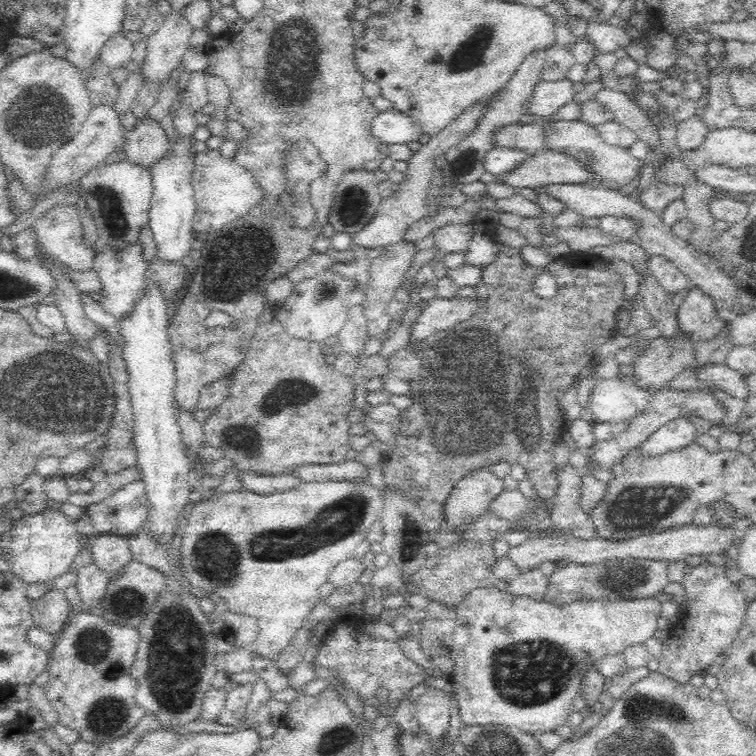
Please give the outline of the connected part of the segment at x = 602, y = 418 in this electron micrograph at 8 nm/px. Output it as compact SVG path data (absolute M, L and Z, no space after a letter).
M607 378L594 385L587 407L595 422L629 422L650 406L651 395L624 379Z

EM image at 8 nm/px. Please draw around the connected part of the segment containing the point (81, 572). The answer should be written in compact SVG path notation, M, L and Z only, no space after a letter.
M94 559L90 564L80 566L78 570L76 569L76 574L77 582L74 587L77 588L82 602L81 612L88 612L96 607L99 600L104 596L109 574L100 569Z

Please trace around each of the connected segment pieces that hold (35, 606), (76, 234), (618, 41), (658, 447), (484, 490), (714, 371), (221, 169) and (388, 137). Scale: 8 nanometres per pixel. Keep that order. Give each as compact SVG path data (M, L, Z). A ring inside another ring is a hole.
M56 588L31 601L29 613L34 625L46 629L54 636L62 630L66 620L73 614L64 591Z
M63 203L52 208L33 224L33 230L39 244L48 252L52 259L56 259L56 262L62 264L62 266L70 266L79 272L93 268L98 253L93 249L93 246L87 244L75 206Z
M590 21L587 24L586 34L588 39L600 53L614 53L618 48L626 48L632 44L634 36L629 36L627 31L612 26L606 21Z
M676 417L662 423L642 444L644 457L664 454L684 448L696 440L696 428L686 417Z
M487 466L478 467L469 473L470 474L466 474L464 478L454 486L444 506L445 520L448 521L452 527L462 523L472 524L478 516L482 516L487 512L489 502L504 489L502 478L498 478Z
M706 363L703 368L696 369L696 378L700 386L716 386L733 398L748 398L750 387L744 375L728 368L725 363Z
M207 148L193 156L192 188L195 193L194 233L210 233L220 230L228 222L246 216L264 193L253 180L253 176L232 157L224 157L219 150Z
M392 108L374 115L371 131L372 136L383 145L418 141L423 134L417 121Z

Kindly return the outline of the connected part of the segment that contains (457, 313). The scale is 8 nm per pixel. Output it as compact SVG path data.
M475 297L433 298L421 308L418 318L410 328L410 344L433 337L434 334L449 330L456 323L465 321L477 307Z

